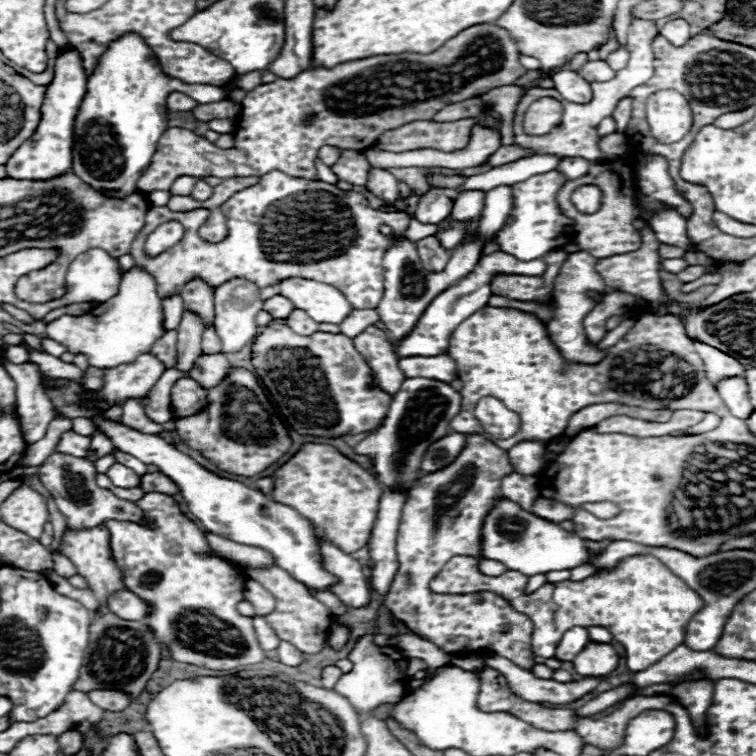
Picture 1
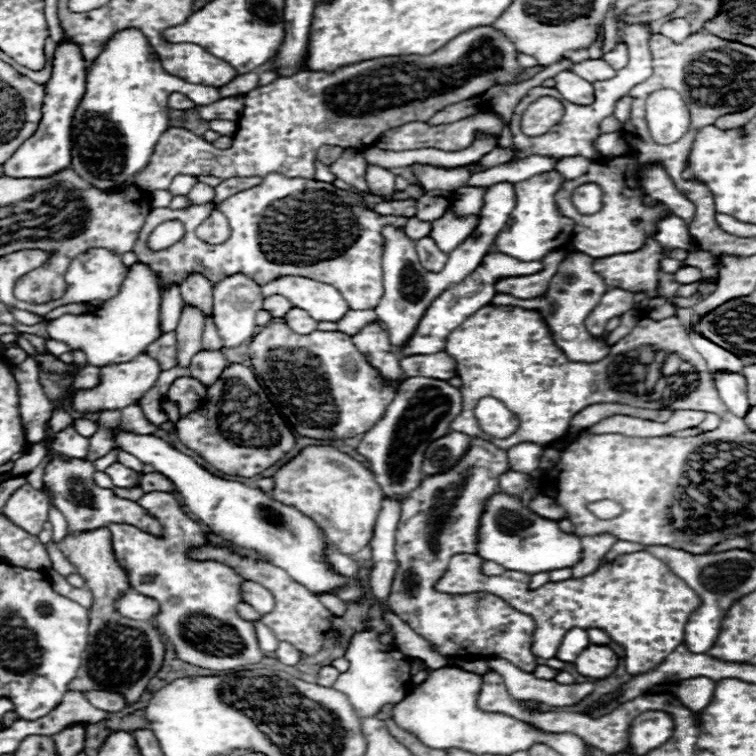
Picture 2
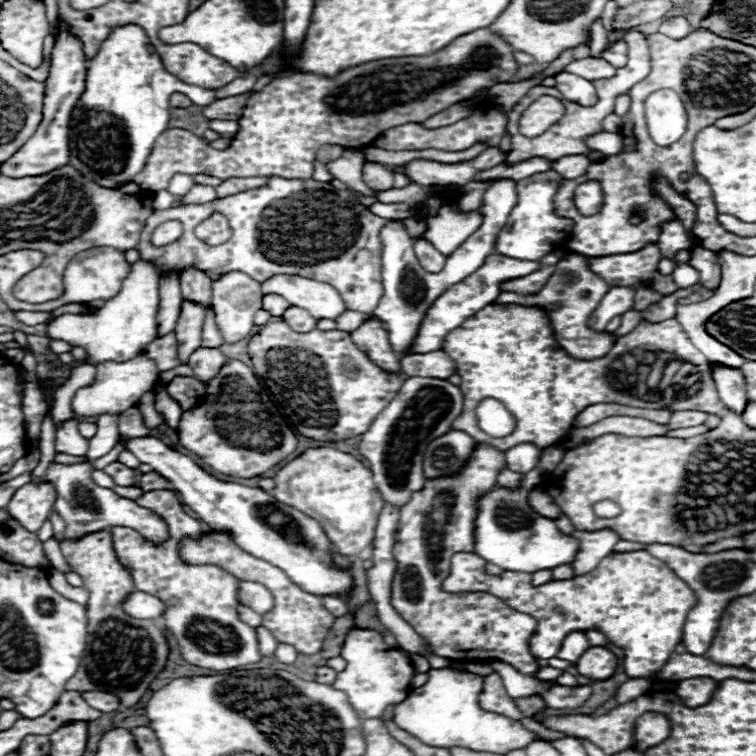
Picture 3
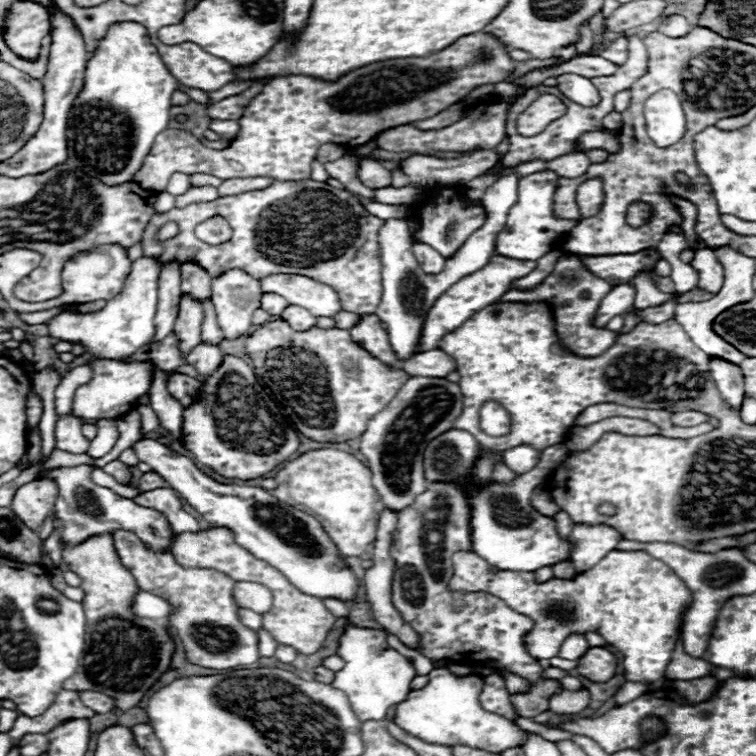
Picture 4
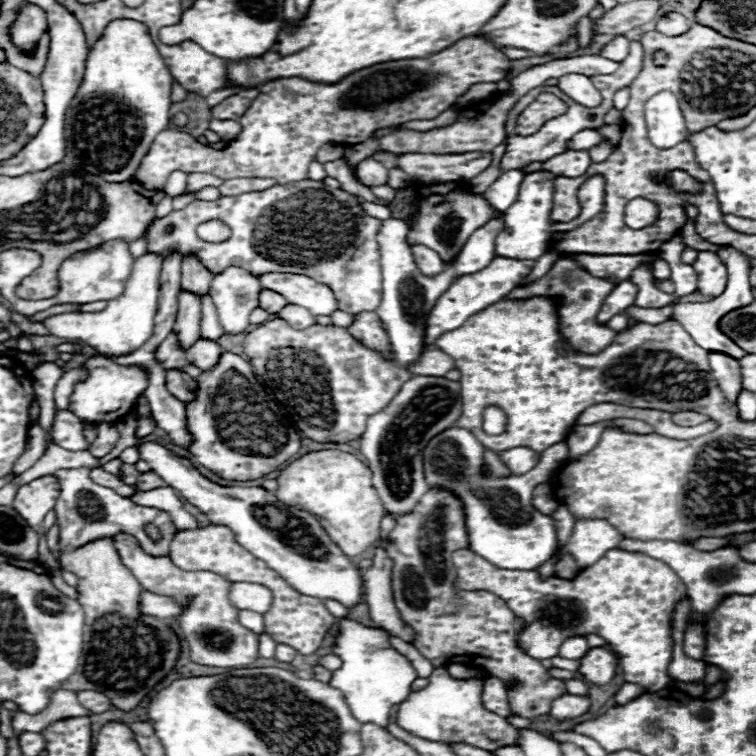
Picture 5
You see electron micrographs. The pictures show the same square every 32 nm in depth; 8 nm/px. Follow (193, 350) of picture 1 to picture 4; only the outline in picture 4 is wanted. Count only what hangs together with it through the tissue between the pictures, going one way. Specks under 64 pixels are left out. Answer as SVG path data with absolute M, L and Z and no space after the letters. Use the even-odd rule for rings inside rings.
M182 296L180 300L180 314L178 314L178 322L174 328L174 334L178 338L178 346L182 356L186 358L188 352L200 344L200 328L202 328L202 320L204 320L204 310L202 304Z

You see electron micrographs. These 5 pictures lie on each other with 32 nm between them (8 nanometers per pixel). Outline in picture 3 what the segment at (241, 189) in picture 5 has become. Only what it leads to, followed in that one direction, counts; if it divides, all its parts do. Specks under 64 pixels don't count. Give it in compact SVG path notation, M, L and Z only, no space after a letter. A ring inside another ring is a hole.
M266 177L229 178L224 180L220 186L216 186L216 196L226 198L226 196L232 196L232 194L238 194L238 192L244 192L244 190L258 188L266 182Z

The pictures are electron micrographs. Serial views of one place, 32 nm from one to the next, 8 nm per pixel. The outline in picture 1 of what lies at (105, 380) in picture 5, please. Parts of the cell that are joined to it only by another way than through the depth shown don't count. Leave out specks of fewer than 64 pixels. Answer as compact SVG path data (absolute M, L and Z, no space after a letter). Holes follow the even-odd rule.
M144 354L136 364L122 364L120 368L104 370L106 386L98 392L106 402L122 404L126 398L144 398L160 380L166 366L152 354Z

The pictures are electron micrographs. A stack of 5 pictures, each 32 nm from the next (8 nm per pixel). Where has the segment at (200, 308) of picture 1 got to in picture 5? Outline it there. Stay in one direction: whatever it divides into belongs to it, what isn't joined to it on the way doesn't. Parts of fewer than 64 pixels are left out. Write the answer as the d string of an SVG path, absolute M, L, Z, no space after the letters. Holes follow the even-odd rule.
M186 256L182 262L182 288L196 296L206 296L210 292L210 282L212 274L208 268L204 268L196 256Z

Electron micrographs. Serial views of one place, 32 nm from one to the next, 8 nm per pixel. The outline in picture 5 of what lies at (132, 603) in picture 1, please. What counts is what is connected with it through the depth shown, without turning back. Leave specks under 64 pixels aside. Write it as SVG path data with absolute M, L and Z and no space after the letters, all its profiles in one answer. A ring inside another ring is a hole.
M144 592L140 596L140 614L142 616L166 620L166 618L176 616L178 612L180 612L180 606L166 596L158 596L158 594L152 594L152 592Z

